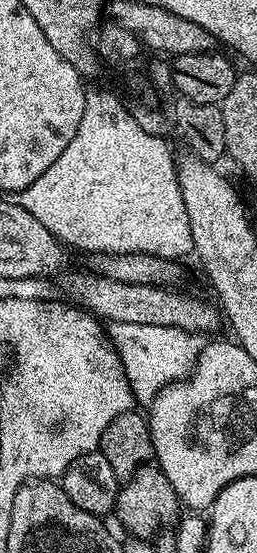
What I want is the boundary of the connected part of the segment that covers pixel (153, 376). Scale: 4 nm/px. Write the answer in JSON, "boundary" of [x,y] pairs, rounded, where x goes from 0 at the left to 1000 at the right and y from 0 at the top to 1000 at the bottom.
{"boundary":[[[436,584],[424,604],[447,637],[471,646],[486,682],[502,682],[502,703],[518,703],[518,718],[541,732],[584,732],[626,703],[728,684],[798,626],[794,608],[658,588]]]}

